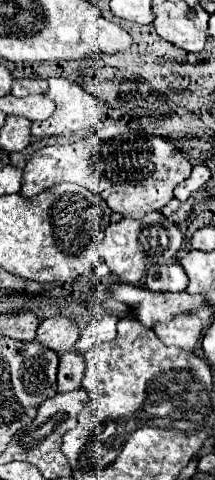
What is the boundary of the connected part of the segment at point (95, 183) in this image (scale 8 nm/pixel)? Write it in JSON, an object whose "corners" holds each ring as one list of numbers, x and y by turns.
{"corners":[[124,128,108,140,88,136,64,146,40,148,22,168,20,196,32,198,56,184,72,182,104,198,110,210,122,214,124,218,140,220,144,214,166,206,172,200,172,190,190,176,190,170,192,164,160,136,148,136,138,130]]}

